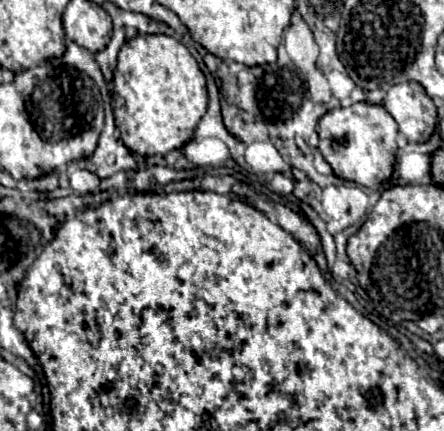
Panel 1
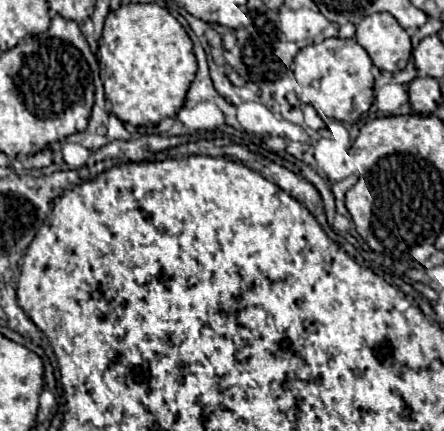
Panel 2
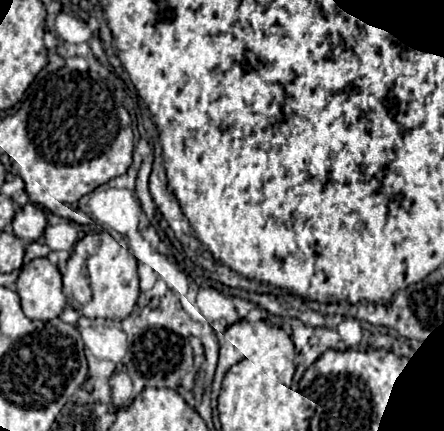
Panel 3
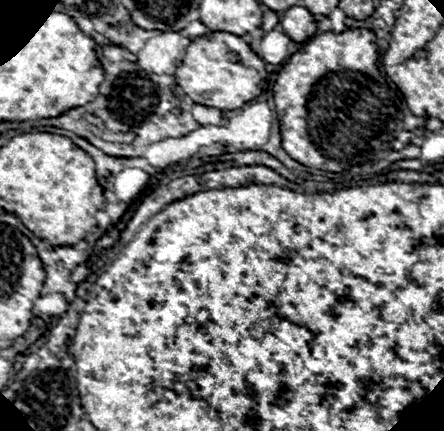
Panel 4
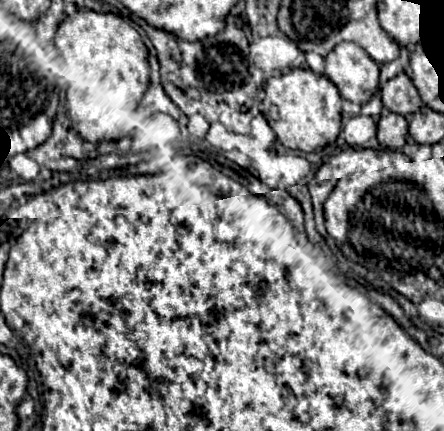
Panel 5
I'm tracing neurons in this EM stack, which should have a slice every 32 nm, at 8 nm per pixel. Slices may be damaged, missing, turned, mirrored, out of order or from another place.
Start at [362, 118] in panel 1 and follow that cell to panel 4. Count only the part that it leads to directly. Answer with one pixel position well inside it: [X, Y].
[221, 70]

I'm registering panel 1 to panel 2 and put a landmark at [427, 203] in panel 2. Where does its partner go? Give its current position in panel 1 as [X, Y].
[442, 273]

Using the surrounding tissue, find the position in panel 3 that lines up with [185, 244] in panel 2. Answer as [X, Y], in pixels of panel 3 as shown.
[291, 201]

